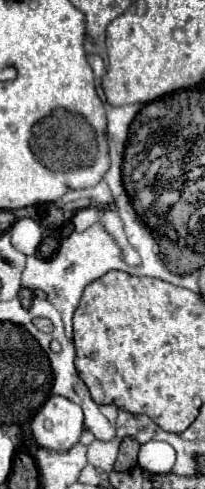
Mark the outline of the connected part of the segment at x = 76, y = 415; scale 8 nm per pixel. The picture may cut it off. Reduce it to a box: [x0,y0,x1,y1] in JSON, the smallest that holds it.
[31,395,83,451]

